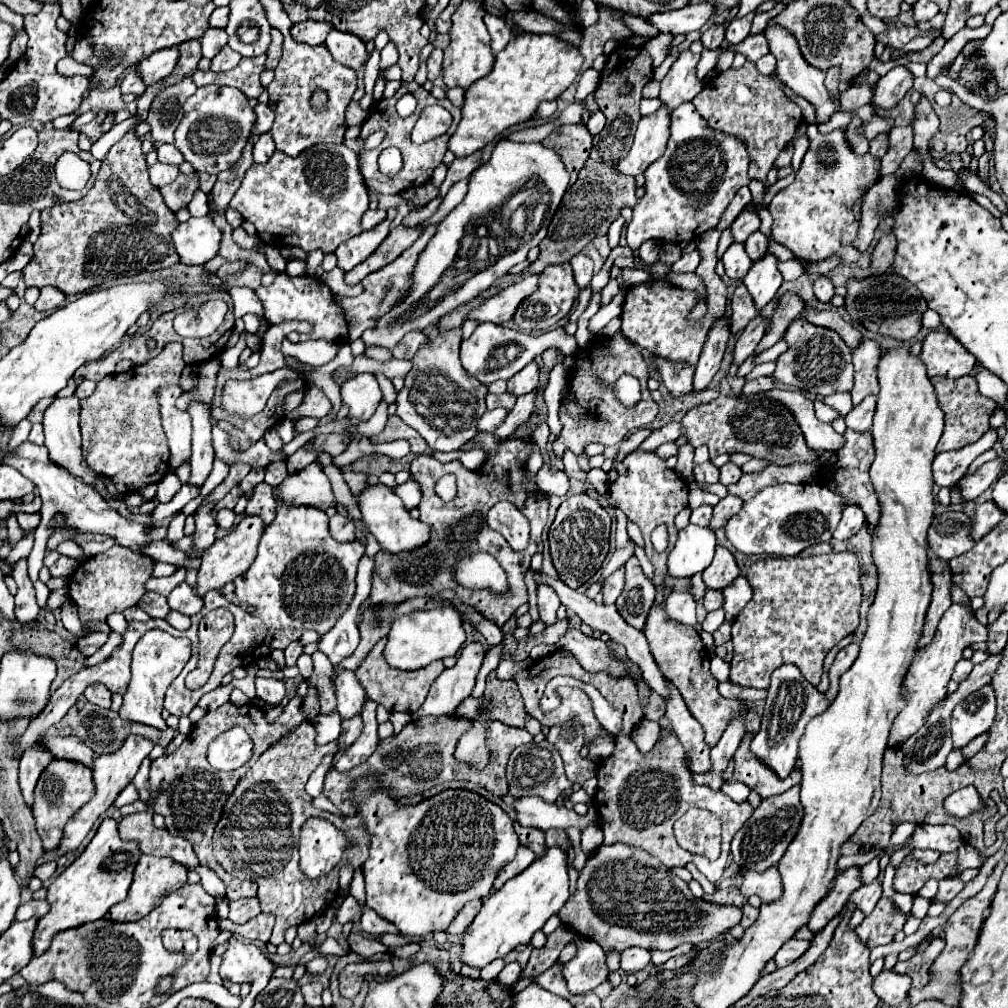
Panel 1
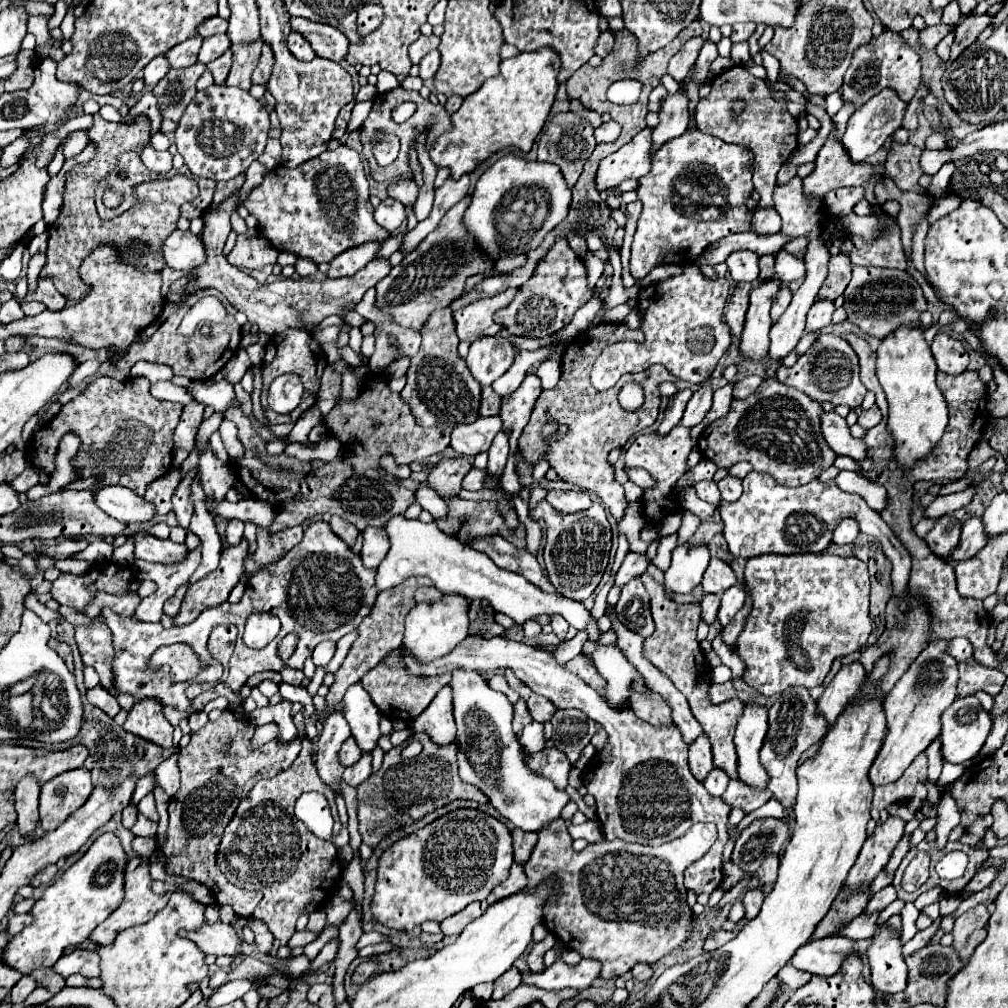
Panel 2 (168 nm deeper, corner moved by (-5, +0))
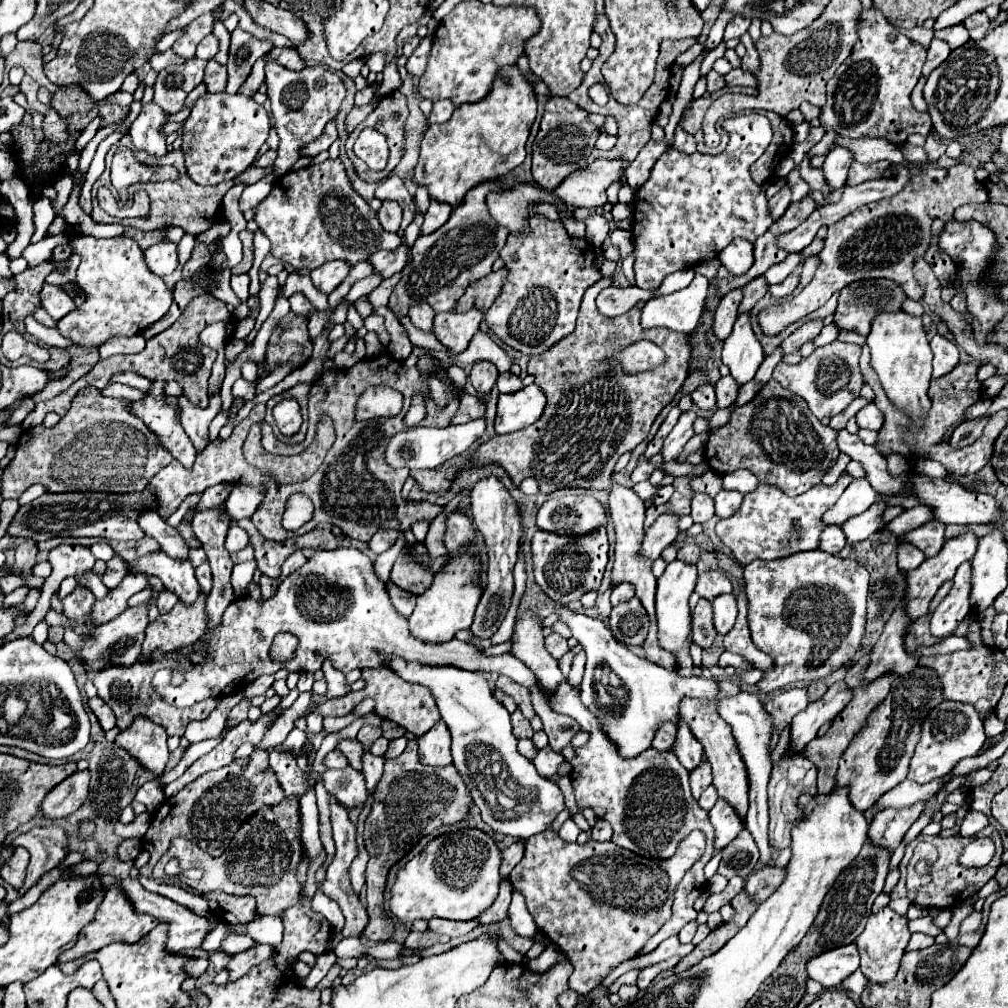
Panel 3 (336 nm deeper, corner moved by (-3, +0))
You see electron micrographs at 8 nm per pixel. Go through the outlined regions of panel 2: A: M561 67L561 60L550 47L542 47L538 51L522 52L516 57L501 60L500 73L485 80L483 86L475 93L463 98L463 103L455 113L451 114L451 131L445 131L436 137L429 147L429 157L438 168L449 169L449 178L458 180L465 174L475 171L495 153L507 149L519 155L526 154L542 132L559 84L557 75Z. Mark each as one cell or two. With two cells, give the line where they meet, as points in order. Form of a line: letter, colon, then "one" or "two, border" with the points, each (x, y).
A: one

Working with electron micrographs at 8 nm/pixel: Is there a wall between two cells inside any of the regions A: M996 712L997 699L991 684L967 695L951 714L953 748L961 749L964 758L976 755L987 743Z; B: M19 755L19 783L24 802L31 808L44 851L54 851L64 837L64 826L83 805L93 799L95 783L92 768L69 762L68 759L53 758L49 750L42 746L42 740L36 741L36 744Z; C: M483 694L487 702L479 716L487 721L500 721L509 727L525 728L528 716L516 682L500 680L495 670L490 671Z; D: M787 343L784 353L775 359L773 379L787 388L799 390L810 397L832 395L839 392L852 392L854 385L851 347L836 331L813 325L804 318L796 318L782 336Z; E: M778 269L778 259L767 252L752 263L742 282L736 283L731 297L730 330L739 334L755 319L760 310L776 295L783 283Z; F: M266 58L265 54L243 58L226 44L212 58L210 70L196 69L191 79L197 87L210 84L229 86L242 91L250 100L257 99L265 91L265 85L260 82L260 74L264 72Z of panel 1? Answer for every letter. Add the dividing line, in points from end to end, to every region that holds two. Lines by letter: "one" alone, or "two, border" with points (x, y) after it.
A: two, border (988, 732), (983, 732), (970, 739), (960, 748)
B: two, border (53, 758), (37, 778), (31, 807)
C: one
D: one
E: two, border (740, 282), (745, 286), (752, 301), (759, 310)
F: two, border (242, 57), (231, 68), (210, 70)

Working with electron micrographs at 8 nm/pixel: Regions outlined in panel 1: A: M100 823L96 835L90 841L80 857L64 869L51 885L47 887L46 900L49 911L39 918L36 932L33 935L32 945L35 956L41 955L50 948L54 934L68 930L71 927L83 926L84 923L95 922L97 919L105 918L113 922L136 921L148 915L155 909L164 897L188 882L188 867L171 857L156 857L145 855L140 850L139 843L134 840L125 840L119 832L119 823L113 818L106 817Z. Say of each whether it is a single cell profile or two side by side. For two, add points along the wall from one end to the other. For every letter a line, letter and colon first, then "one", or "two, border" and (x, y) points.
A: two, border (142, 853), (133, 870), (126, 897), (117, 902), (105, 917)

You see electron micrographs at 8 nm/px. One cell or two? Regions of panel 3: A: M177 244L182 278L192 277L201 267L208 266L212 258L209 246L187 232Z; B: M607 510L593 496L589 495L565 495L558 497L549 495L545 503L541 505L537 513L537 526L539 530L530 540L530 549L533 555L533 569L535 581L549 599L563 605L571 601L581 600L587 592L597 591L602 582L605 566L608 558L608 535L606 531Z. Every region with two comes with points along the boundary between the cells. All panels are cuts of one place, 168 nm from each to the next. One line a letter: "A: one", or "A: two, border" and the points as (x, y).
A: two, border (196, 238), (188, 259), (181, 265)
B: two, border (604, 526), (597, 526), (578, 535), (558, 534), (551, 530), (539, 529)

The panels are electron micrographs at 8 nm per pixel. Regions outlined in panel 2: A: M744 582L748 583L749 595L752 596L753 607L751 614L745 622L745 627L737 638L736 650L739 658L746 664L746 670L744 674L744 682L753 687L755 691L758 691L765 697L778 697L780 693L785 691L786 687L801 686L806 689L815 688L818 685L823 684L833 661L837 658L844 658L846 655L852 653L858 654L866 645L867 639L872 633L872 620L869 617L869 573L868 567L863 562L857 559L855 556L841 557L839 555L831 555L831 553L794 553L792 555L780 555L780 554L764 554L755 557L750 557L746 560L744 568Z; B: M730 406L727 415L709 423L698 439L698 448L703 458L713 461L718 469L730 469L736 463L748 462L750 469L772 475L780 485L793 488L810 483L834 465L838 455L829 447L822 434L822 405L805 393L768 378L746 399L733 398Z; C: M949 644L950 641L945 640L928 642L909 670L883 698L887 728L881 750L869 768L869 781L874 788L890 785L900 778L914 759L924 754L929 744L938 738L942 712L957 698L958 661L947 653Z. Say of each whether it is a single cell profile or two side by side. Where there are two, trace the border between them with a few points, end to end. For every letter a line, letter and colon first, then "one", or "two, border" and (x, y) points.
A: one
B: one
C: one

